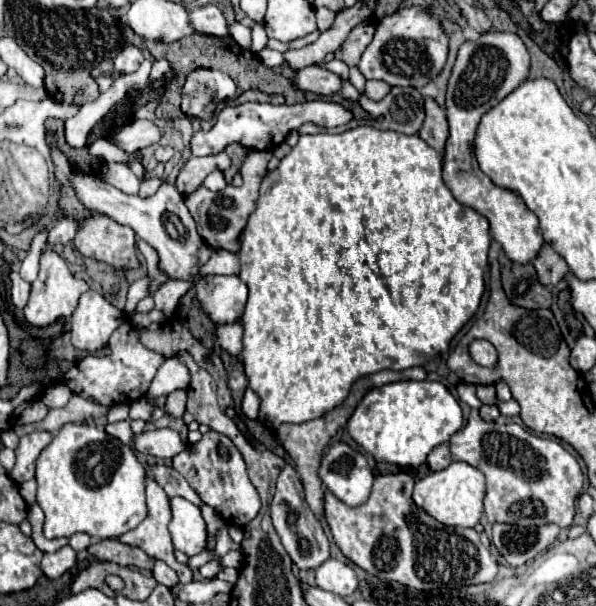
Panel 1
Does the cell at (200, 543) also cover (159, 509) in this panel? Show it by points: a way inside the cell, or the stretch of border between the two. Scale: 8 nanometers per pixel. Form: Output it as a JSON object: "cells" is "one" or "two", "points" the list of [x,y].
{"cells":"two","points":[[171,499],[171,511],[173,514],[173,518],[172,521],[169,523],[168,528],[171,534],[171,539],[175,551]]}

